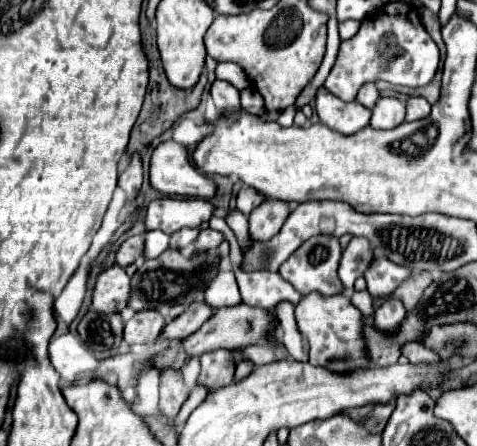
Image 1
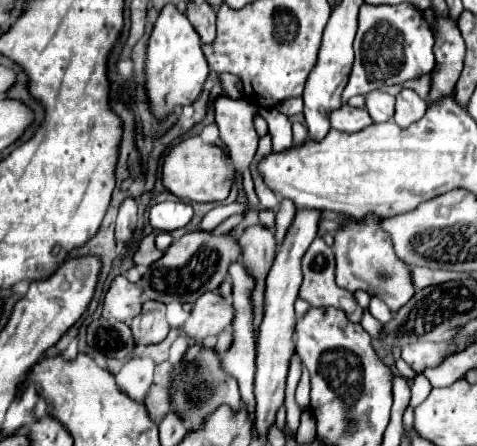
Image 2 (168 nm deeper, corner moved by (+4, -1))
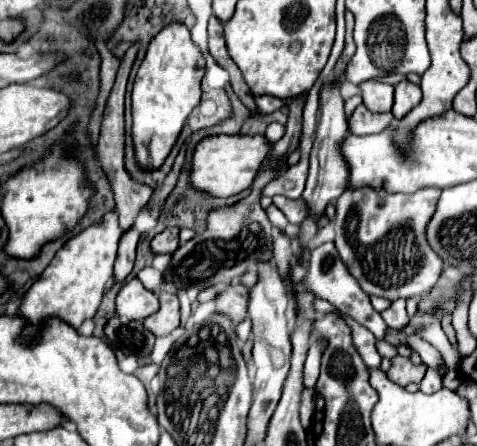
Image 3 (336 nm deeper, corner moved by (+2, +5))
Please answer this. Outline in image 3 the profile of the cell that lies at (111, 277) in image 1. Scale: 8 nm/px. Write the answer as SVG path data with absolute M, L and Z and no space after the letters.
M131 278L129 282L125 282L119 290L119 294L115 296L115 310L117 316L125 318L125 320L143 320L147 316L151 316L153 312L157 312L159 302L157 296L153 292L149 292L139 278Z

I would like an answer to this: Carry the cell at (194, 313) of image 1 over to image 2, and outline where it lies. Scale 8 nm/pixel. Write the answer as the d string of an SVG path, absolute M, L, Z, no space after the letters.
M209 292L195 302L191 316L181 326L181 330L193 340L201 340L205 336L217 336L227 326L231 326L233 316L235 316L233 304L225 300L219 292Z

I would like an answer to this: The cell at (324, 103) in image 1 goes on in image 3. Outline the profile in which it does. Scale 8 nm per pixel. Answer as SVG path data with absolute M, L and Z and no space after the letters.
M363 104L355 108L355 112L349 116L349 132L355 136L367 136L367 134L377 134L383 128L387 128L393 122L391 112L387 114L373 114L369 112Z

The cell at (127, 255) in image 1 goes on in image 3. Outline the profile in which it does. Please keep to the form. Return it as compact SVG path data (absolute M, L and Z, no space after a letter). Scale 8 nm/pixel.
M165 228L151 240L151 250L155 254L171 254L179 246L179 228Z

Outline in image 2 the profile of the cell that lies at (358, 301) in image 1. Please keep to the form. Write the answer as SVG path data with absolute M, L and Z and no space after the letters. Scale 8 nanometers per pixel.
M365 310L365 314L363 314L363 320L361 320L361 326L367 330L367 334L371 336L371 338L375 338L375 340L379 340L383 334L383 324L379 324L367 310Z

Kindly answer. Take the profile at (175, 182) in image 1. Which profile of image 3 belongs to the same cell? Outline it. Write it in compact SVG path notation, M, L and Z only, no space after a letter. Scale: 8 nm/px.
M213 134L205 136L197 142L191 158L191 170L189 170L189 184L197 192L205 192L211 196L233 196L243 190L247 190L257 170L267 154L271 144L265 136L227 136L227 134Z

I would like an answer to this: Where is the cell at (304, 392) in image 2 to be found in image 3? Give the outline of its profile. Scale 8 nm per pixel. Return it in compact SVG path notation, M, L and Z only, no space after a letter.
M305 388L305 390L301 392L299 412L301 412L301 424L303 424L307 430L311 428L313 410L315 410L315 390L313 390L313 388Z

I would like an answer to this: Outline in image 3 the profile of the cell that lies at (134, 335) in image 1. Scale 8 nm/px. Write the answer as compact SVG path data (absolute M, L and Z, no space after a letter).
M171 292L159 294L159 310L143 320L143 326L155 336L167 336L179 326L179 300Z

